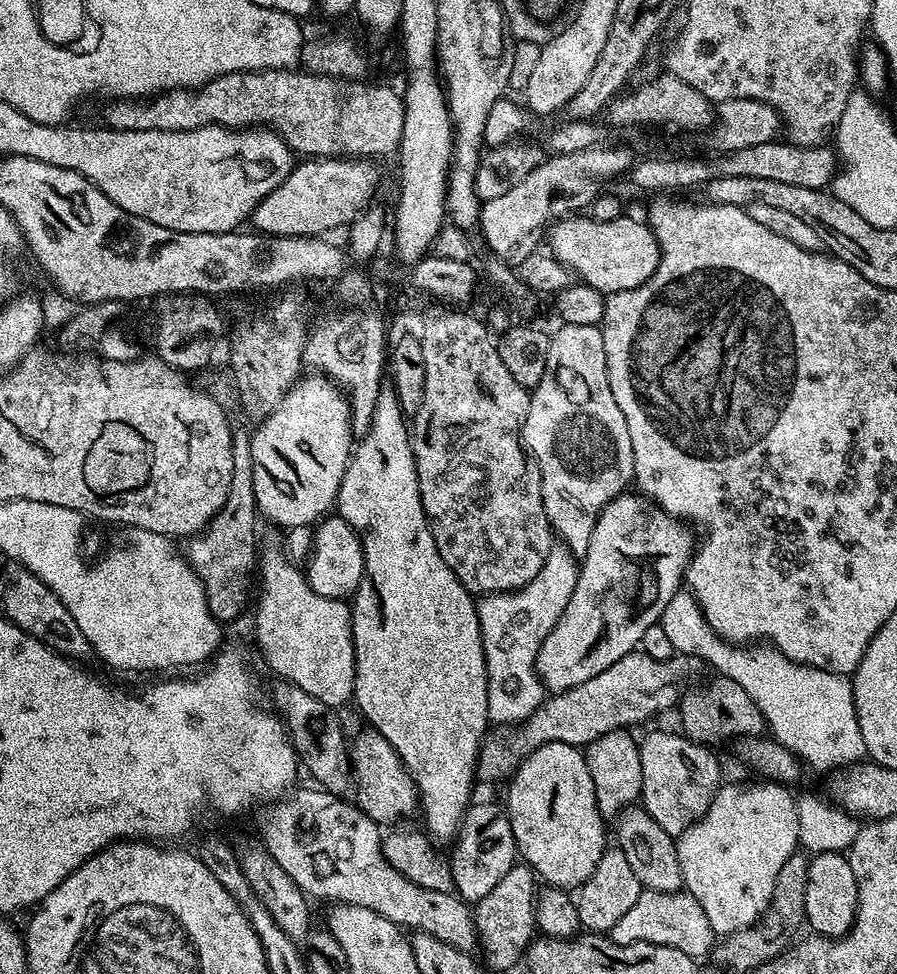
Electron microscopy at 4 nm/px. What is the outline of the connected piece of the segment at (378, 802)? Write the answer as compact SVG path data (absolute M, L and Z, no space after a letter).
M369 733L360 737L357 748L356 745L354 748L352 773L356 779L356 804L363 814L384 826L386 822L394 822L415 813L419 807L419 796L416 785L398 758L397 752L379 733Z

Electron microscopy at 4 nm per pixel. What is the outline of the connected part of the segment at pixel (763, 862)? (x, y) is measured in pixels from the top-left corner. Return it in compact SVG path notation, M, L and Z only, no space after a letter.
M780 782L725 783L706 814L676 840L684 888L702 906L717 937L750 928L769 907L782 862L800 843L797 801Z

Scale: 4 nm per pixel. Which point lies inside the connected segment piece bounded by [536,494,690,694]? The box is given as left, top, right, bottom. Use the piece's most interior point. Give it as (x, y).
(637, 559)

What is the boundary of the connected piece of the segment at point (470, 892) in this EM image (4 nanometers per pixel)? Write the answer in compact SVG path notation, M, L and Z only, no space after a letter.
M469 803L468 811L464 813L460 831L451 845L450 857L455 895L469 906L475 906L482 898L486 898L486 894L490 894L490 890L494 890L494 886L498 886L498 882L502 882L502 878L506 878L506 874L510 874L518 862L516 839L507 815L492 804L476 803Z

